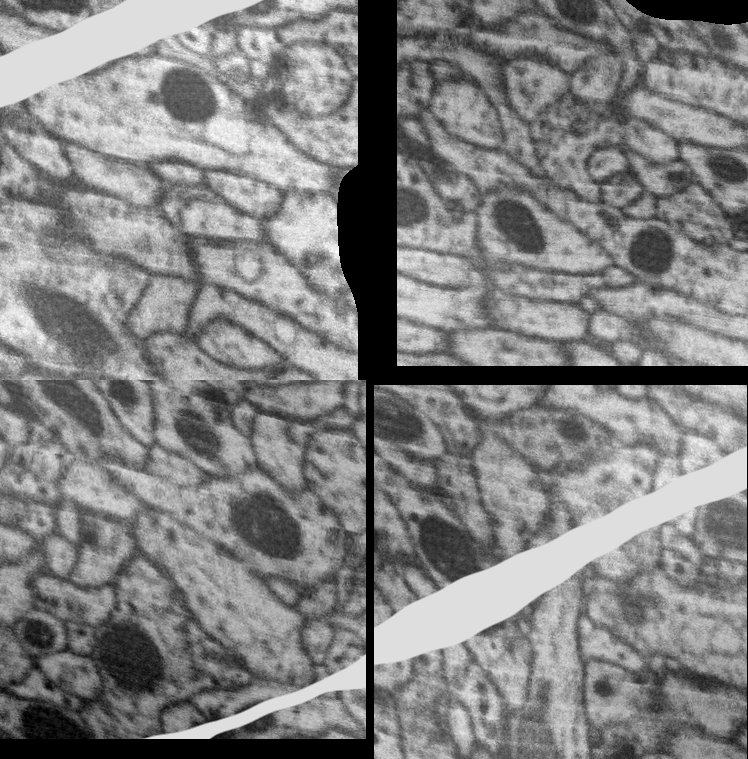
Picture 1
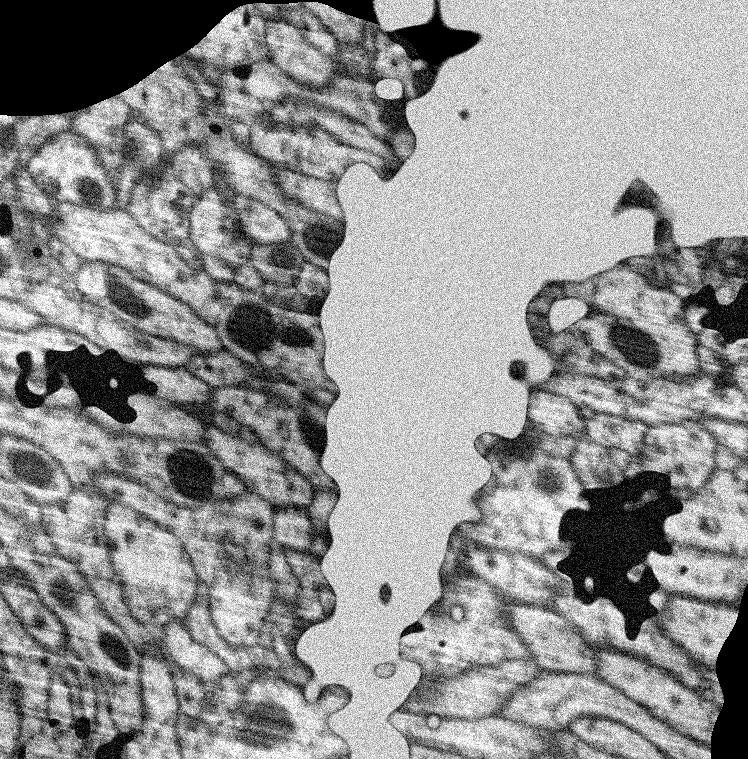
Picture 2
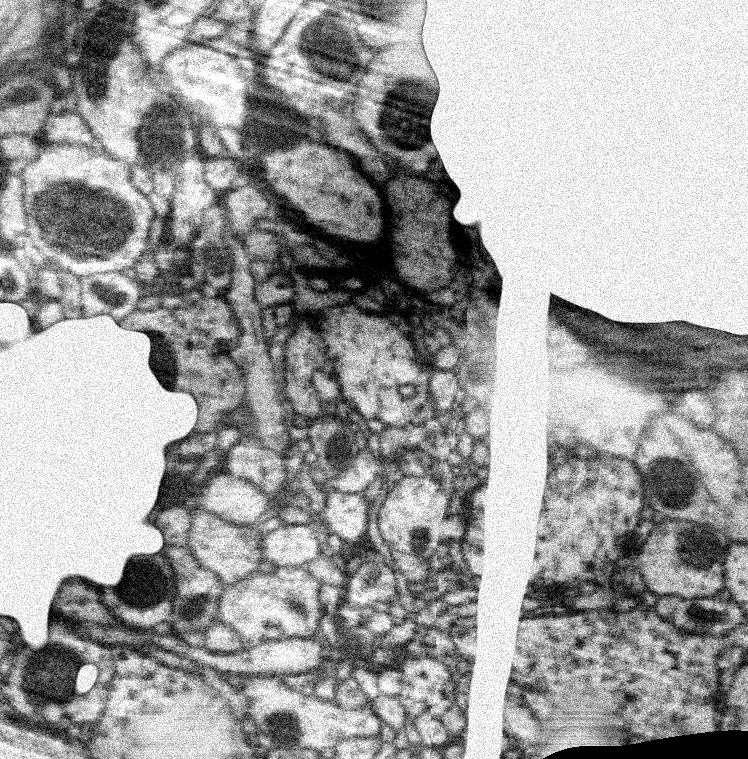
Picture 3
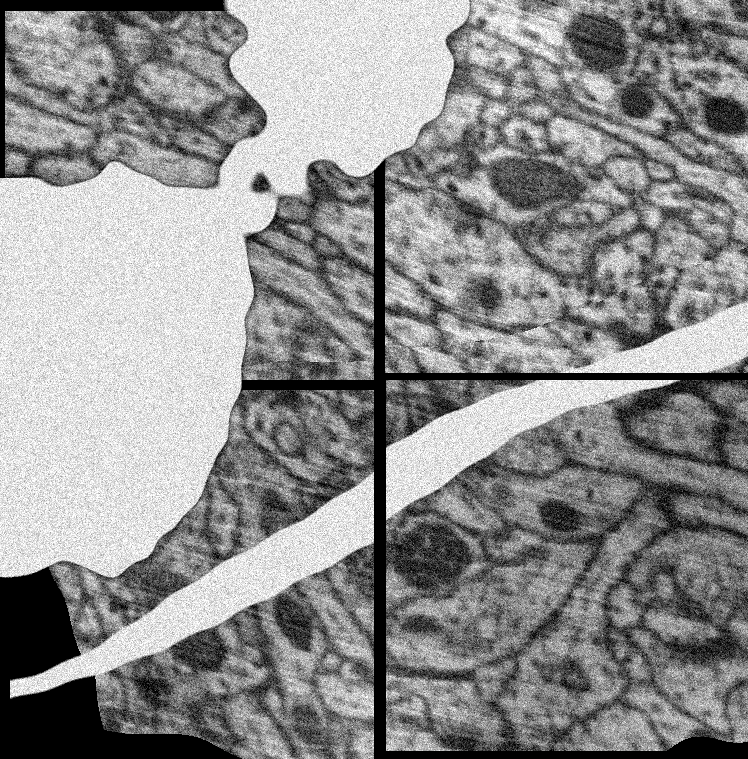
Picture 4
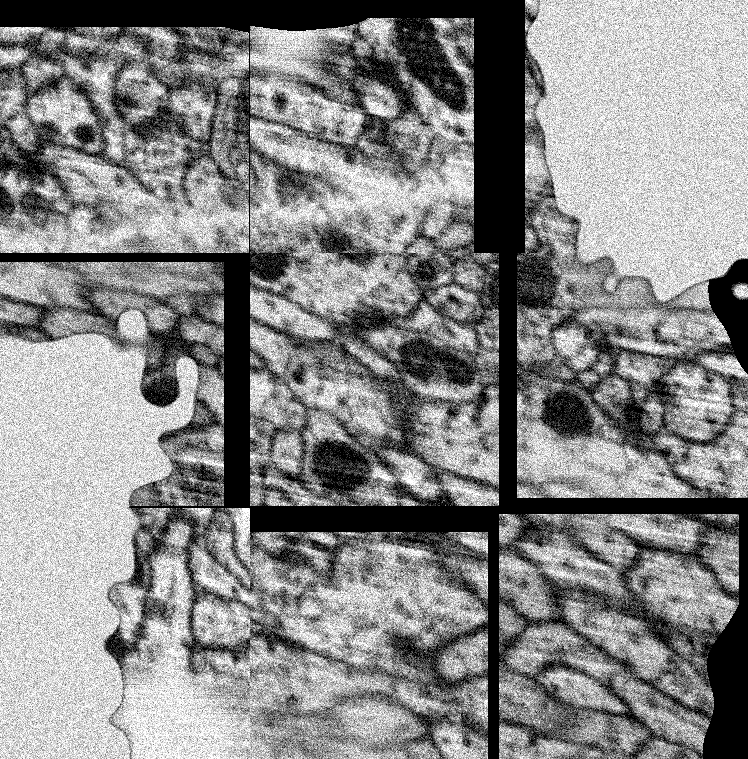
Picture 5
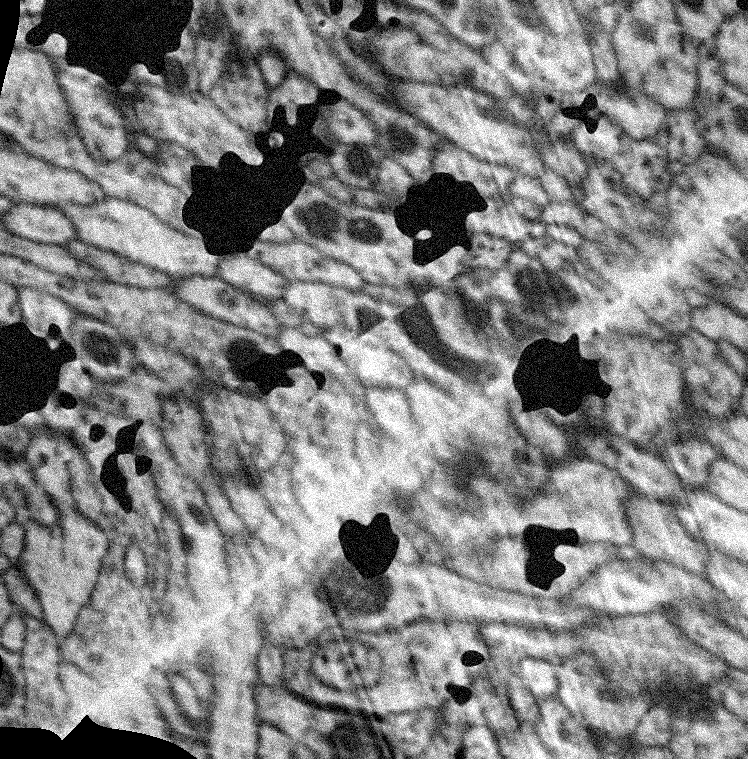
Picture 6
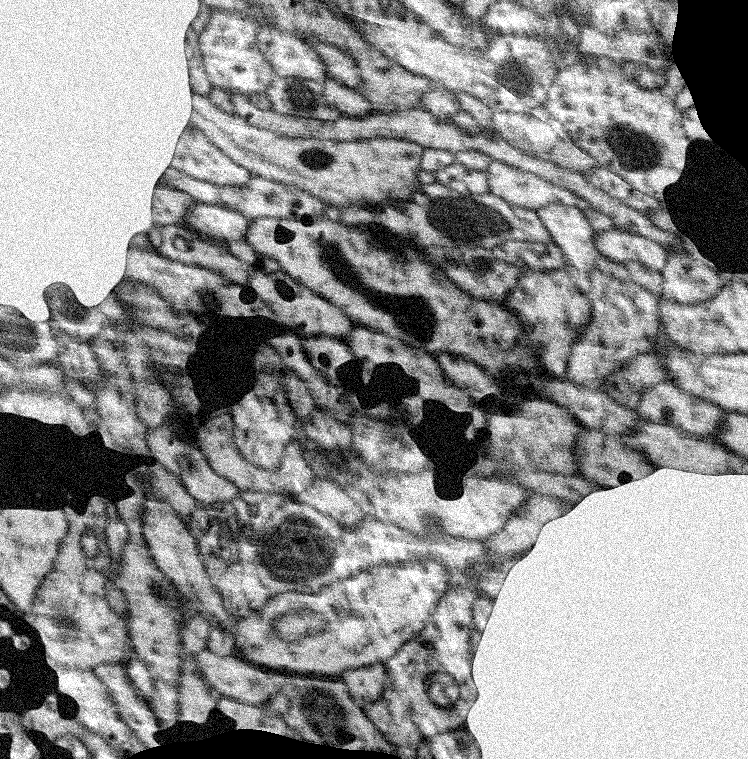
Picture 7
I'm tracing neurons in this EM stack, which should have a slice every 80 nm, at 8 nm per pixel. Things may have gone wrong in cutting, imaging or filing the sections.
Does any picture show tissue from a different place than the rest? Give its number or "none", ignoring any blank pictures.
3

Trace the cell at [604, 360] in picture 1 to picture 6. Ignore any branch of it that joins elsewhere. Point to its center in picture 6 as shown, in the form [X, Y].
[375, 365]

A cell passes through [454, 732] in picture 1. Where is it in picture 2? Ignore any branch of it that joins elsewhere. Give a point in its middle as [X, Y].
[62, 713]

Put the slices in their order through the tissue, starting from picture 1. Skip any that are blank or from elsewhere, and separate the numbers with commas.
1, 5, 2, 6, 7, 4

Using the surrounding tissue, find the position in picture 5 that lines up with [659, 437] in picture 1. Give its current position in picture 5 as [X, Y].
[279, 407]

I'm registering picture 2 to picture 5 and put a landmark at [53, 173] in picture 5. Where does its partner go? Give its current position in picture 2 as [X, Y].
[56, 229]

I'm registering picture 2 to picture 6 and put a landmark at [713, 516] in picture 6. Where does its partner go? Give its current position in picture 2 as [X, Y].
[619, 624]

